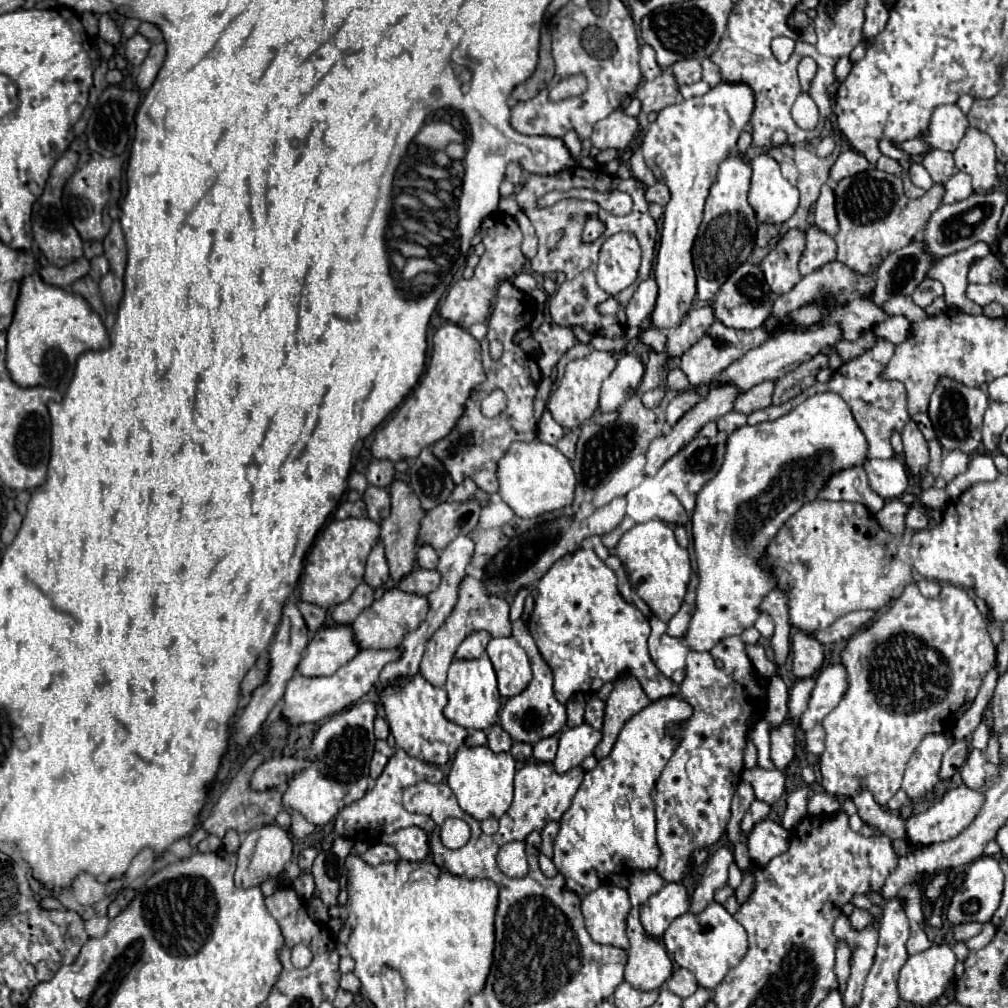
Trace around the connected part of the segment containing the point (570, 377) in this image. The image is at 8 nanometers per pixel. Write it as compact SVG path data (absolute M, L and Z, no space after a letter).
M593 350L585 358L577 358L577 360L567 364L561 384L551 392L551 398L547 402L549 412L553 414L553 418L563 428L577 428L577 426L581 426L585 420L589 420L593 416L593 412L599 408L601 382L613 372L615 364L617 364L617 360L615 360L615 356L611 352L599 352L599 350Z

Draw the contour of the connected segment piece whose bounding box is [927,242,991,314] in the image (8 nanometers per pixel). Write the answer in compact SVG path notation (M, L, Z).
M979 242L979 244L973 244L967 250L959 250L955 254L951 254L951 256L943 256L943 258L935 260L935 264L931 266L931 272L927 272L927 278L935 278L935 280L939 280L943 284L943 288L945 288L943 298L945 298L949 310L957 310L967 314L979 314L982 312L981 307L967 298L965 286L967 286L969 266L975 260L987 256L989 252L991 252L989 246Z

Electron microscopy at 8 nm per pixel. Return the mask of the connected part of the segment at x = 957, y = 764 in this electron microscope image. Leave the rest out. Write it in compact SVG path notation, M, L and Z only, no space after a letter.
M967 740L953 742L953 746L943 756L943 766L941 766L941 774L939 774L941 780L957 774L961 770L961 766L965 764L967 756L969 756L969 742Z

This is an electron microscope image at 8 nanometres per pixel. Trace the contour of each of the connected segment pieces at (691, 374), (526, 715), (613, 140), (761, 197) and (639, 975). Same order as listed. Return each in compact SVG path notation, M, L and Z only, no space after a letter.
M713 322L709 326L709 330L705 332L705 336L691 346L683 356L681 356L681 370L687 374L691 386L699 386L699 384L707 384L711 382L723 368L727 368L727 364L739 360L739 356L747 354L749 350L757 348L759 344L763 344L769 338L769 334L765 332L765 328L755 328L755 330L735 330L735 328L727 328L721 322Z
M523 620L513 622L513 638L519 642L521 648L525 648L525 652L527 652L527 656L531 660L533 680L521 694L517 694L517 696L513 696L513 698L509 698L505 702L505 706L503 706L501 714L499 714L499 724L515 742L537 744L539 740L555 736L555 734L559 734L565 728L567 712L565 712L565 706L555 698L555 692L553 692L553 670L543 660L541 652L535 646L535 640L529 634L529 630L527 630Z
M615 110L595 124L591 142L599 150L605 148L625 150L633 142L637 132L639 132L639 120L635 116L627 116L623 110Z
M759 154L751 160L753 178L749 190L749 204L757 212L759 222L783 224L799 206L799 190L783 178L779 162L769 154Z
M637 908L627 918L627 938L629 938L631 946L627 950L629 960L627 960L627 966L625 966L625 980L633 988L639 988L639 990L655 990L663 982L667 982L667 978L673 972L673 962L669 958L667 948L663 946L663 942L657 940L657 938L653 938L653 936L649 936L643 930L643 926L639 922L639 910Z

